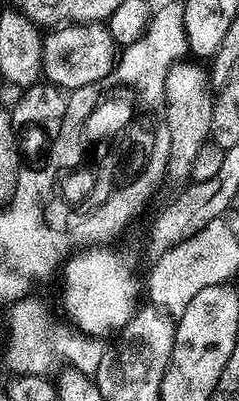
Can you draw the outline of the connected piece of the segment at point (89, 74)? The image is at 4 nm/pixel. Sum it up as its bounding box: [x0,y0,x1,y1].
[43,22,117,90]

